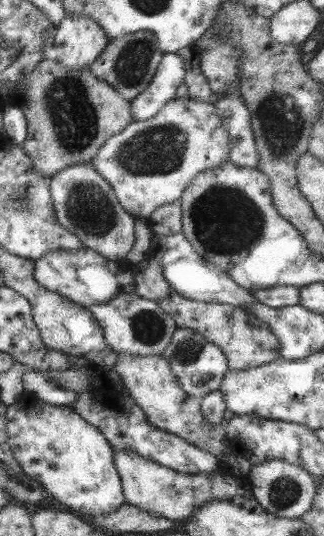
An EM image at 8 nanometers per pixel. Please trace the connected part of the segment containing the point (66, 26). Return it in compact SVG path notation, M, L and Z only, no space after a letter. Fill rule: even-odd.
M66 16L53 34L56 60L67 68L88 70L109 44L97 22L86 16Z

